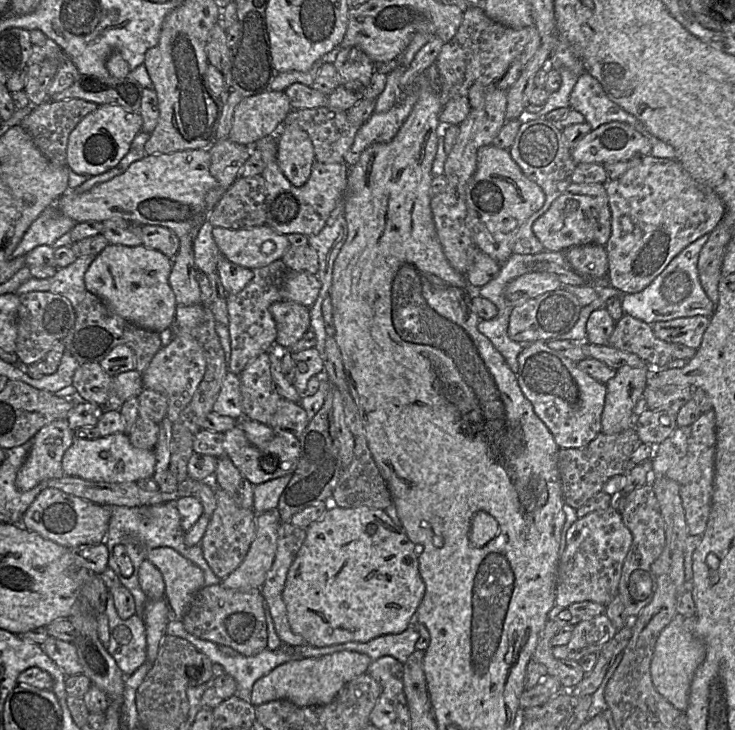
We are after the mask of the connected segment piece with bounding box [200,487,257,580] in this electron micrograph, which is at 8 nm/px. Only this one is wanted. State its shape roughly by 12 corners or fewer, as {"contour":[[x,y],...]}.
{"contour":[[215,487],[217,506],[200,542],[223,580],[245,559],[256,513]]}

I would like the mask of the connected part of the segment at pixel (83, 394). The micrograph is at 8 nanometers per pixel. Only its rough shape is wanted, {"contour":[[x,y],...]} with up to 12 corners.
{"contour":[[99,363],[76,369],[71,385],[80,401],[119,411],[113,377]]}

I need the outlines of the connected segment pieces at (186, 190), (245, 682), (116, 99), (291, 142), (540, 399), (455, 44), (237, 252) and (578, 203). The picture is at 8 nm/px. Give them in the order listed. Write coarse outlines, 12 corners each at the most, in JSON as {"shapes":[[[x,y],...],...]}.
{"shapes":[[[206,149],[146,155],[53,204],[76,223],[121,218],[179,238],[169,285],[201,304],[192,230],[215,186]],[[169,621],[166,635],[187,640],[236,681],[235,695],[250,702],[253,685],[298,657],[294,647],[230,657],[217,644]],[[129,74],[81,75],[49,101],[82,99],[139,113],[142,87]],[[296,122],[276,134],[279,168],[292,185],[308,180],[313,144]],[[539,340],[516,377],[559,448],[601,432],[606,384]],[[469,6],[435,65],[440,102],[495,84],[529,40]],[[267,225],[213,227],[223,257],[251,270],[280,260],[291,245]],[[571,183],[532,226],[546,251],[605,246],[605,184]]]}

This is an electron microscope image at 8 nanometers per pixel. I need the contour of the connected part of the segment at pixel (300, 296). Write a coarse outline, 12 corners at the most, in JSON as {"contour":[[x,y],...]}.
{"contour":[[288,271],[283,300],[310,308],[321,282],[305,271]]}

